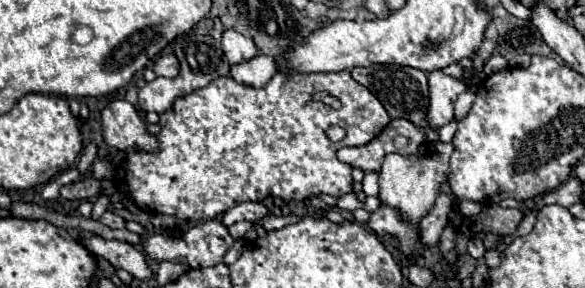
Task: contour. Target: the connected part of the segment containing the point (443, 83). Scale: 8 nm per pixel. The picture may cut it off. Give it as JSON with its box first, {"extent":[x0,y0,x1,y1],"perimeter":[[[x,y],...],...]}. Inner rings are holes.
{"extent":[428,70,474,128],"perimeter":[[[434,70],[428,74],[430,82],[430,112],[428,118],[432,122],[432,128],[440,128],[448,124],[454,116],[454,102],[458,94],[464,90],[474,90],[474,86],[464,84],[462,80],[444,74],[442,70]]]}

